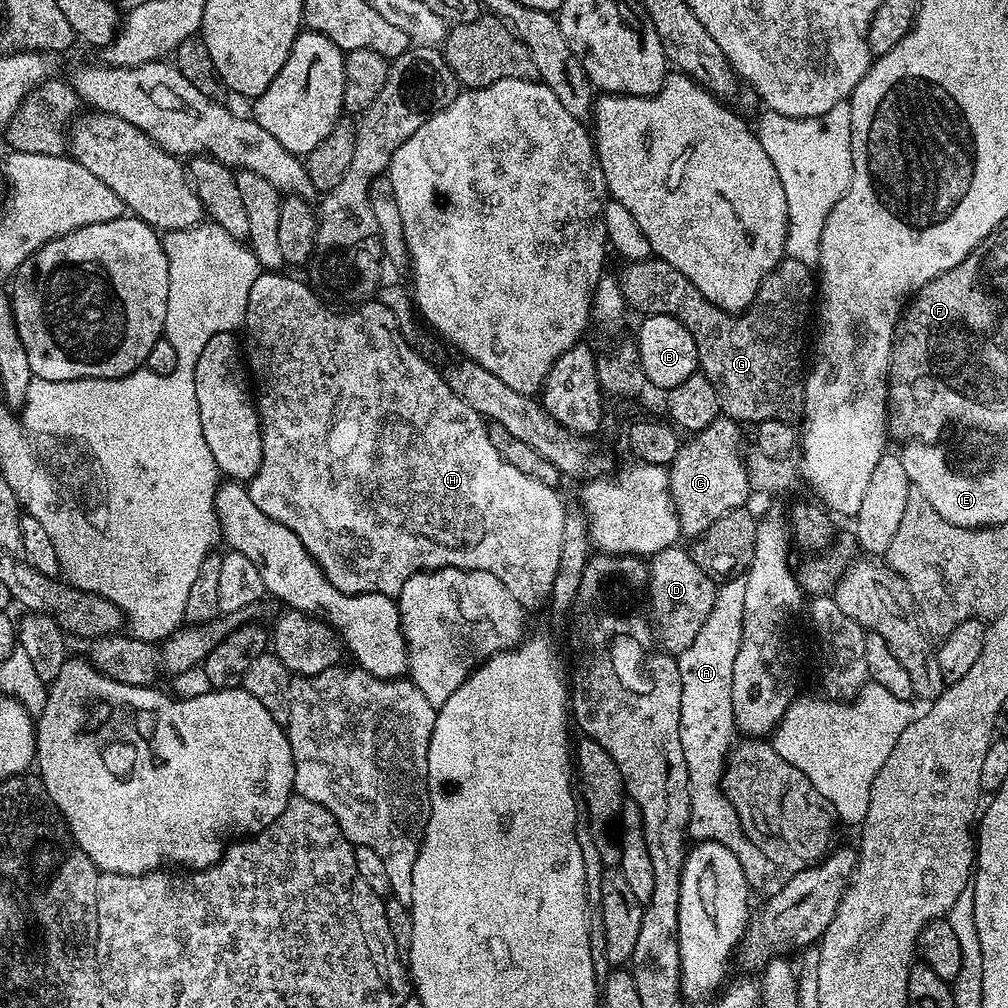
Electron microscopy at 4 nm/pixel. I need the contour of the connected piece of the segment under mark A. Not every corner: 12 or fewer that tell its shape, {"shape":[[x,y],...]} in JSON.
{"shape":[[747,576],[717,587],[679,653],[689,837],[742,863],[763,902],[783,873],[723,788],[738,730],[734,661]]}

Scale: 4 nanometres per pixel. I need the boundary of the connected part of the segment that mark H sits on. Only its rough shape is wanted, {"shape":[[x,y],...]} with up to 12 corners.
{"shape":[[261,271],[246,487],[347,596],[486,570],[566,505],[388,307]]}

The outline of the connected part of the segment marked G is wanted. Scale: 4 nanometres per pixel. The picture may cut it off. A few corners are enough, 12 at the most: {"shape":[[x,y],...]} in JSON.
{"shape":[[783,259],[727,312],[670,262],[618,272],[629,309],[676,316],[723,415],[804,414],[813,269]]}

